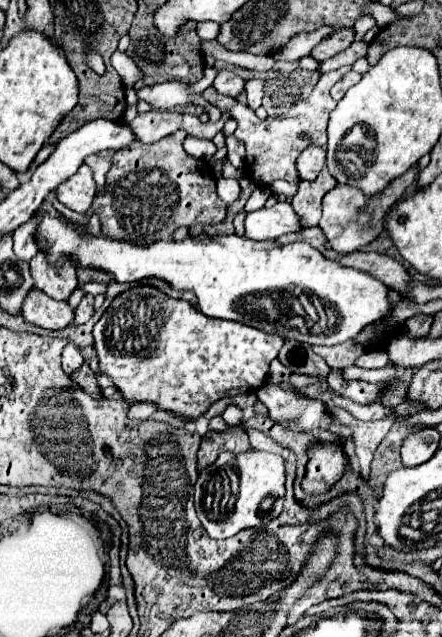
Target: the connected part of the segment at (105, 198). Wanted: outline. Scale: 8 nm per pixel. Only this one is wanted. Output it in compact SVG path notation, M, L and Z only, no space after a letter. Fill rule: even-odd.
M183 129L163 137L157 143L141 143L135 141L131 147L123 147L115 151L113 155L113 167L111 157L99 157L89 155L83 163L91 167L97 193L99 187L103 191L93 201L91 209L101 219L101 233L117 239L125 239L137 245L149 245L155 241L169 241L171 235L163 231L167 223L173 221L177 227L189 227L193 223L203 225L215 225L225 219L227 205L219 199L215 191L215 177L211 173L211 167L205 161L189 157L181 145L187 133Z

